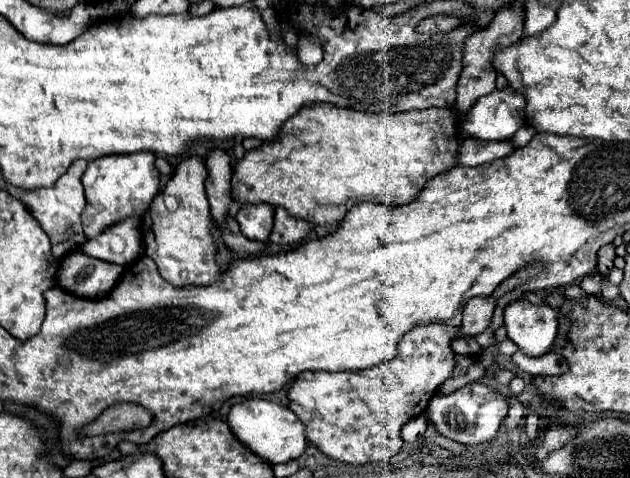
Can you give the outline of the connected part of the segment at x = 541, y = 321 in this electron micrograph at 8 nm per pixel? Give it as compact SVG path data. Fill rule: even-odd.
M515 300L505 308L507 336L527 354L543 356L557 336L557 312L547 304Z

